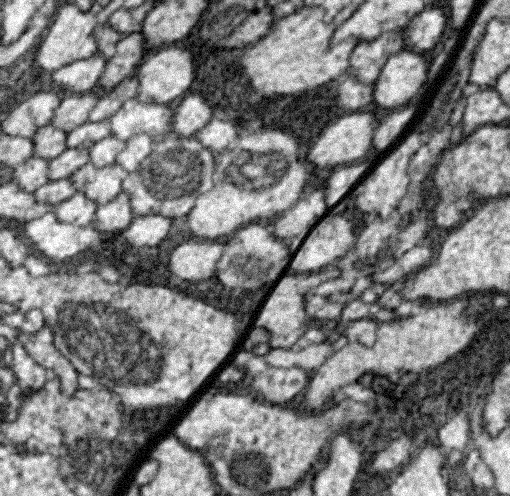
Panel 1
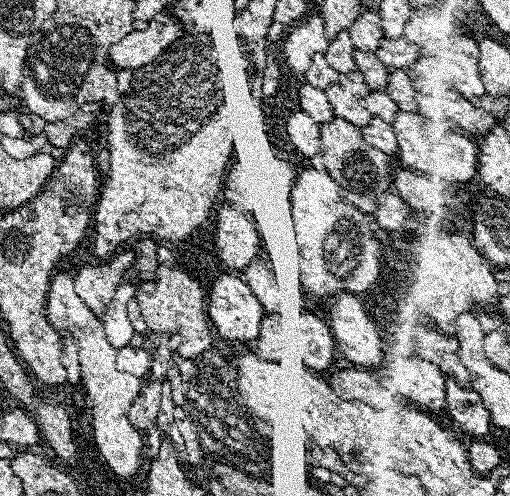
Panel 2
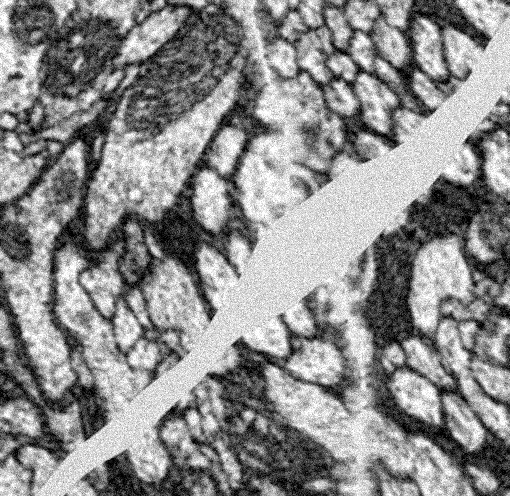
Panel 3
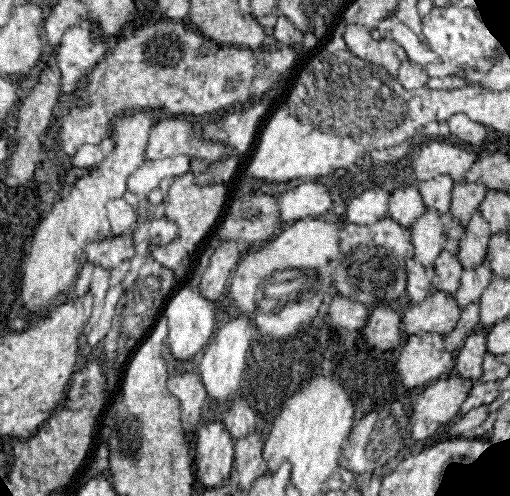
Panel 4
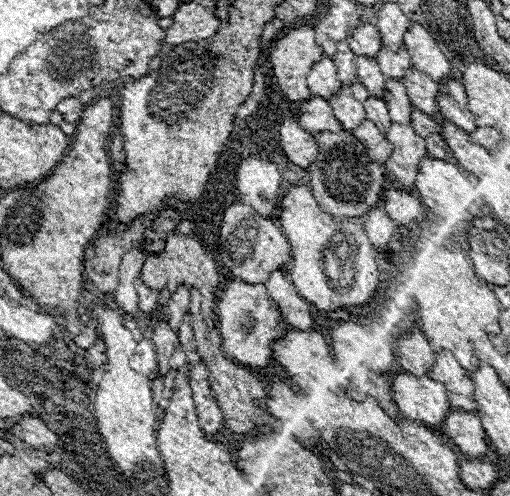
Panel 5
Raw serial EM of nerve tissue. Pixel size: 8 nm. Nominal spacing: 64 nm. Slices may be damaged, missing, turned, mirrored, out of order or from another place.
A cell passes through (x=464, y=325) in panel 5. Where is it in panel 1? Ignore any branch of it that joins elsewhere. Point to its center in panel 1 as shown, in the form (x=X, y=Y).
(x=295, y=58)

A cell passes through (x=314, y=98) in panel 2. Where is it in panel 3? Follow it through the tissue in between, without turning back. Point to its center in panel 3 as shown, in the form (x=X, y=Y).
(x=284, y=56)

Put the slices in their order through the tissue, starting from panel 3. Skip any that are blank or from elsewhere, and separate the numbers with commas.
3, 2, 4, 1, 5

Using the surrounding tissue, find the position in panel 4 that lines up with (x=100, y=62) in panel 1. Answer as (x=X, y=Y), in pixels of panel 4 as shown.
(x=488, y=357)

